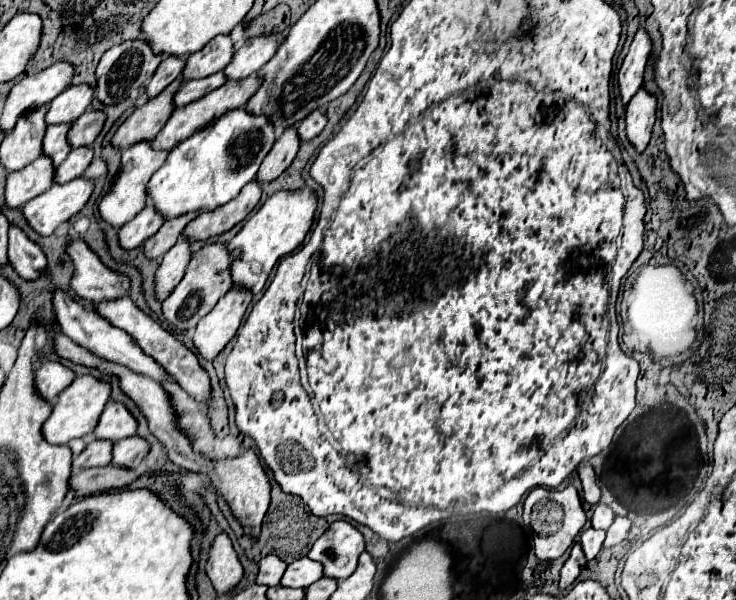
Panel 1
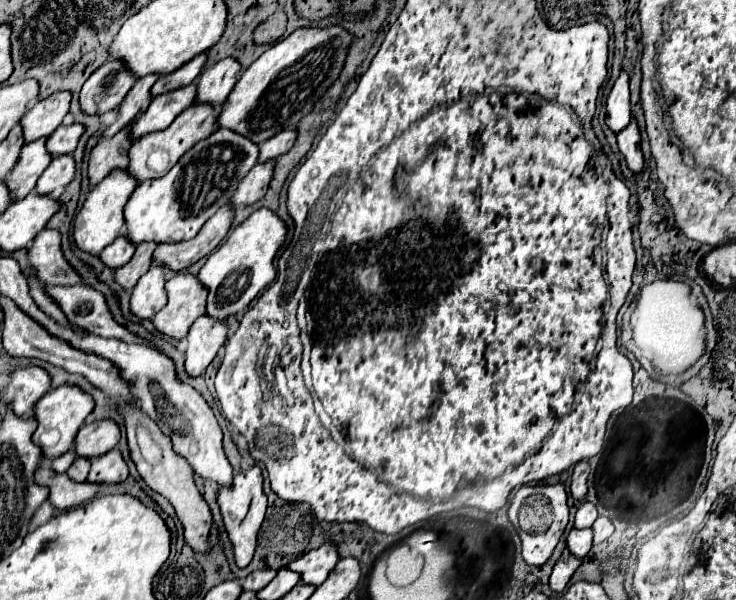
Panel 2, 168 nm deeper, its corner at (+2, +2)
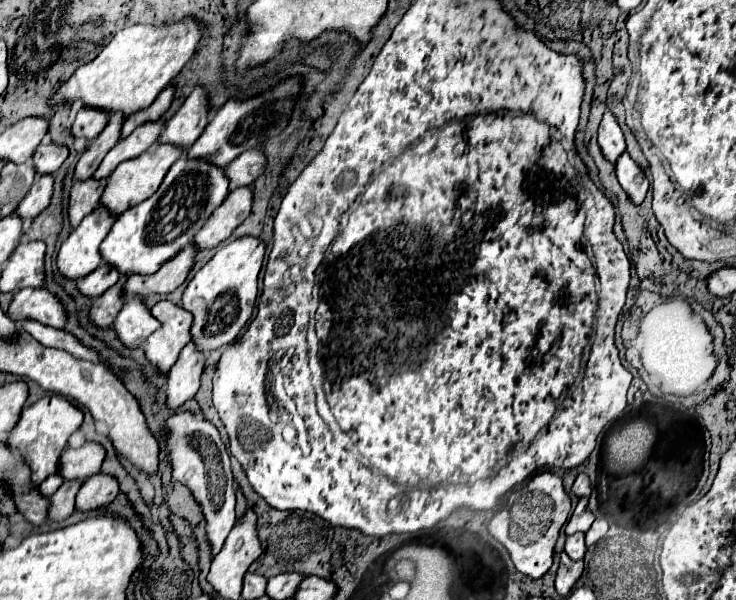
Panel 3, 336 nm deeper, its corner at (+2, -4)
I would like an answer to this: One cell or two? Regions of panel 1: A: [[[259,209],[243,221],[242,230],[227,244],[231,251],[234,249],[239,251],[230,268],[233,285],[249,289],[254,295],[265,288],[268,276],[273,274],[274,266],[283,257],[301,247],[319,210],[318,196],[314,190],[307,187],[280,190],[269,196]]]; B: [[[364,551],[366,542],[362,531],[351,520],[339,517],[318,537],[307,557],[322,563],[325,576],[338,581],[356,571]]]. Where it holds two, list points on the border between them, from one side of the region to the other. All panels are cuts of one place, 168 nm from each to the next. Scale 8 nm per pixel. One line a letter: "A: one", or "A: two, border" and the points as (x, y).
A: one
B: one

